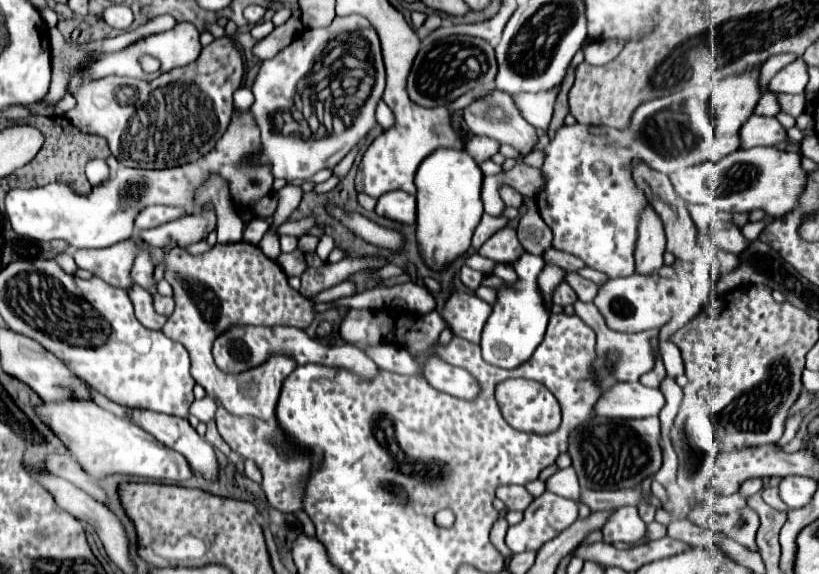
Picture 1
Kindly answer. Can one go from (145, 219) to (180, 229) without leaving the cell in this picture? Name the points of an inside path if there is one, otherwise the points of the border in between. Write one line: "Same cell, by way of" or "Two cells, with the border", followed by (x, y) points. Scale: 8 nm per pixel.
Two cells, with the border (136, 231), (159, 227), (160, 225), (164, 225), (164, 223), (169, 223), (170, 221), (181, 219), (183, 216), (185, 216), (185, 214)

